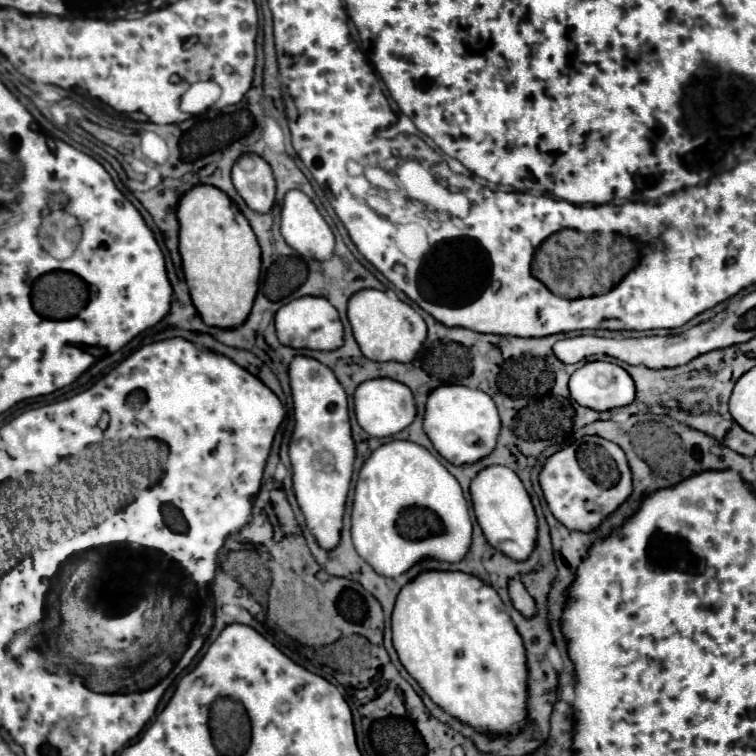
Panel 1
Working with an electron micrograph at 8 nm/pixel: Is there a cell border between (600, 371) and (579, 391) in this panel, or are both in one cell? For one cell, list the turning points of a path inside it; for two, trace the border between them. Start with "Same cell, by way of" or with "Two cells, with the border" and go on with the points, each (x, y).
Same cell, by way of (589, 375)

